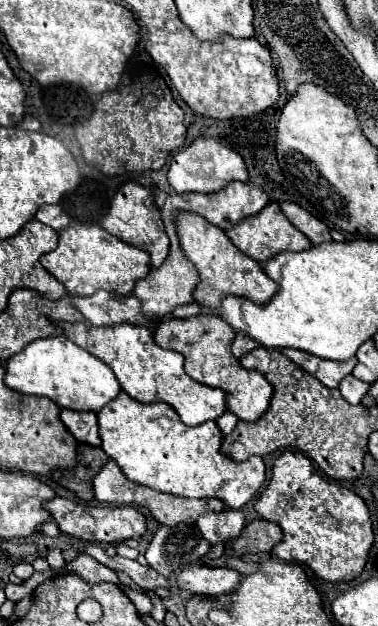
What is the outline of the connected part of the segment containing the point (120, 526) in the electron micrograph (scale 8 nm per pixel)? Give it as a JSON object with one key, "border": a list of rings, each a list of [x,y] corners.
{"border":[[[53,498],[45,502],[45,508],[61,528],[61,532],[79,538],[83,542],[101,542],[101,544],[117,544],[123,540],[129,540],[133,536],[143,536],[147,526],[141,512],[137,512],[133,506],[91,506],[81,504],[65,498]]]}

